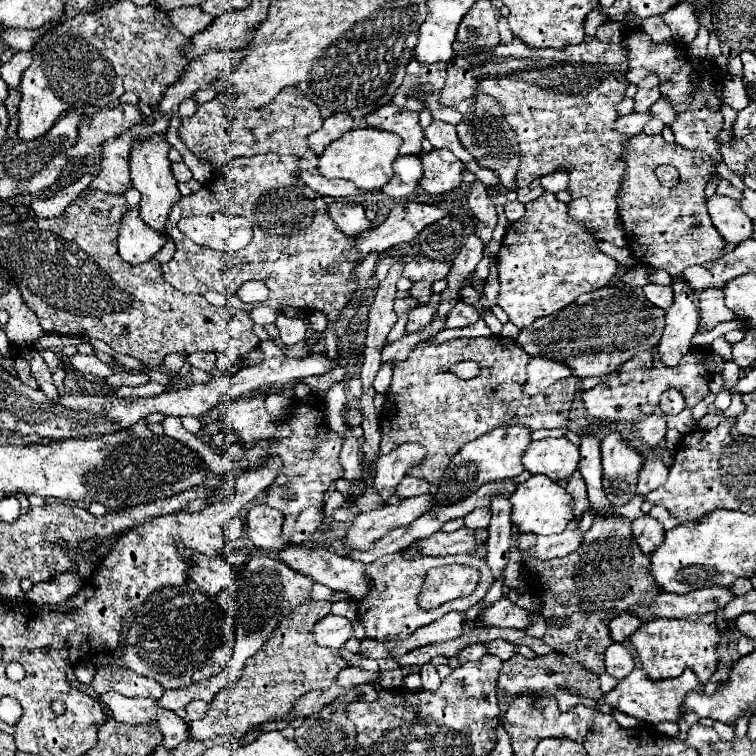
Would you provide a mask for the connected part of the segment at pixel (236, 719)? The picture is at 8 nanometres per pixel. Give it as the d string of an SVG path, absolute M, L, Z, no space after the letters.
M334 592L332 598L322 602L304 602L302 606L296 606L286 618L282 618L278 628L264 640L262 648L246 660L242 676L214 696L206 716L198 722L188 722L190 738L206 740L216 736L228 736L242 740L258 724L290 712L294 702L306 692L318 688L324 690L332 682L336 682L338 672L348 664L338 650L324 650L316 646L312 638L312 628L320 618L330 614L330 606L334 602L348 598L350 596L346 592Z

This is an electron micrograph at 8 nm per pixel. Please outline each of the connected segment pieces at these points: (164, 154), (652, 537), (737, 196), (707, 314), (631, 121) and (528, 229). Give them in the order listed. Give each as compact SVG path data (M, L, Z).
M154 134L144 140L134 140L130 150L130 180L132 186L140 192L140 216L142 220L158 232L164 232L168 212L174 202L180 200L180 192L176 188L176 178L172 174L172 166L168 160L170 144L164 134Z
M648 514L634 520L632 530L634 530L634 536L636 536L640 548L644 550L644 554L652 554L652 550L656 550L656 546L660 546L664 542L664 534L666 534L662 524Z
M720 180L720 184L718 184L716 192L718 192L718 194L722 194L722 196L728 196L728 198L734 198L734 200L738 200L738 202L742 200L742 190L734 188L728 180Z
M708 288L700 292L700 318L702 326L698 332L712 330L716 324L734 318L734 314L724 306L724 292L720 288Z
M628 114L628 116L620 116L614 126L620 134L628 134L628 136L636 136L638 132L642 132L644 124L650 120L650 114Z
M544 192L526 204L526 214L514 222L498 250L500 294L496 304L518 328L530 326L536 318L550 316L572 304L580 294L608 286L618 274L618 262L596 248L596 238L568 218L568 208L552 192Z

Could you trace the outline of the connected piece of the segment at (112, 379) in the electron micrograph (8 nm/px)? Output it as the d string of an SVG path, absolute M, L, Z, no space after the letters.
M116 372L108 378L104 378L102 382L118 388L118 386L138 386L138 384L146 384L150 378L146 374L140 372Z

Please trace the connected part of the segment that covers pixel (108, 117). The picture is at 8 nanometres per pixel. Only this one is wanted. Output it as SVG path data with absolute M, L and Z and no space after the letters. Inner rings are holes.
M118 104L116 108L106 108L98 114L94 114L90 120L82 122L80 126L80 142L76 146L72 146L72 150L68 150L68 156L98 156L102 152L102 144L110 138L118 138L120 134L124 134L126 130L130 130L134 124L142 124L142 112L138 106L134 104Z

